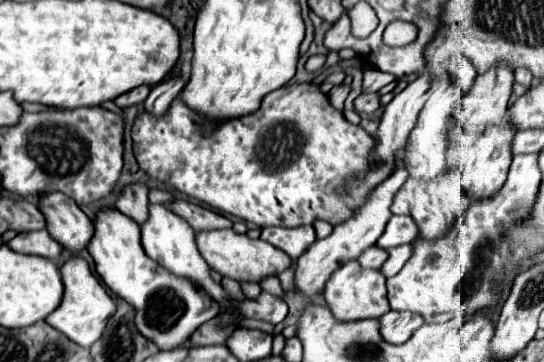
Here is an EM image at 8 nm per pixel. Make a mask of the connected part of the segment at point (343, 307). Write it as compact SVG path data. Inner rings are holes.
M350 259L332 273L332 277L324 287L324 297L338 321L372 319L372 317L382 317L384 313L390 311L390 305L386 301L386 277L378 269L362 267L358 259Z

